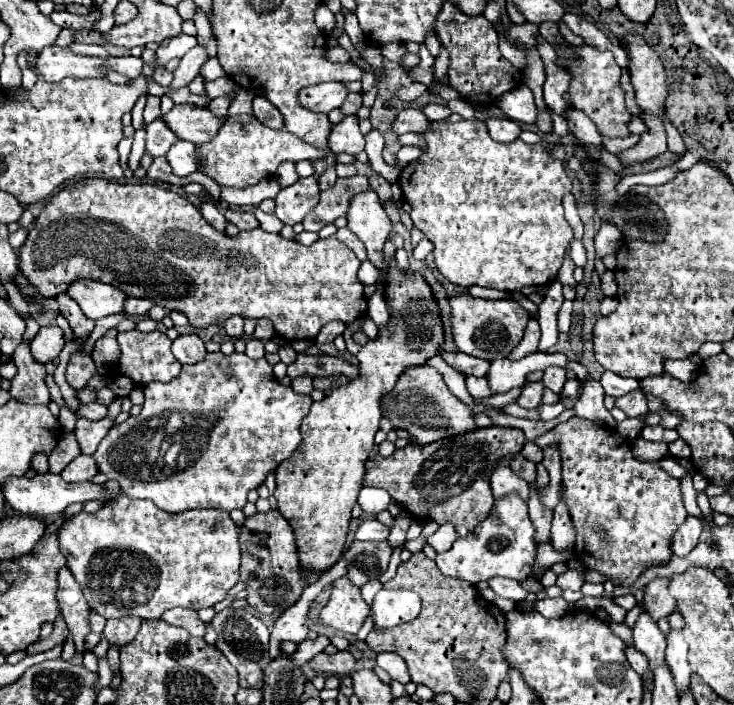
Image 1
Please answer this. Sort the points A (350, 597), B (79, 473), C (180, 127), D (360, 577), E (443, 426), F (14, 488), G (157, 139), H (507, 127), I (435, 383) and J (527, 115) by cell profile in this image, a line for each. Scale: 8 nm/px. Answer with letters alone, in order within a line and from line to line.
A
B
C
D
E I
F
G
H
J

